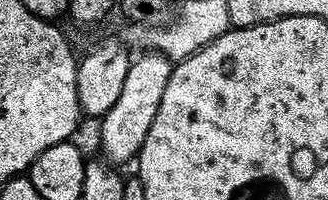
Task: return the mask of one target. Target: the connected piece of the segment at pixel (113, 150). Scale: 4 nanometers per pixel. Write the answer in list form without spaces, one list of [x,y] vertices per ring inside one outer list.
[[[145,51],[142,57],[134,56],[129,63],[127,80],[119,99],[115,99],[111,111],[100,118],[101,149],[104,160],[114,167],[121,167],[124,161],[132,162],[147,139],[151,123],[155,123],[155,111],[159,111],[159,99],[163,99],[163,90],[167,88],[167,79],[171,75],[174,62],[156,51]]]

